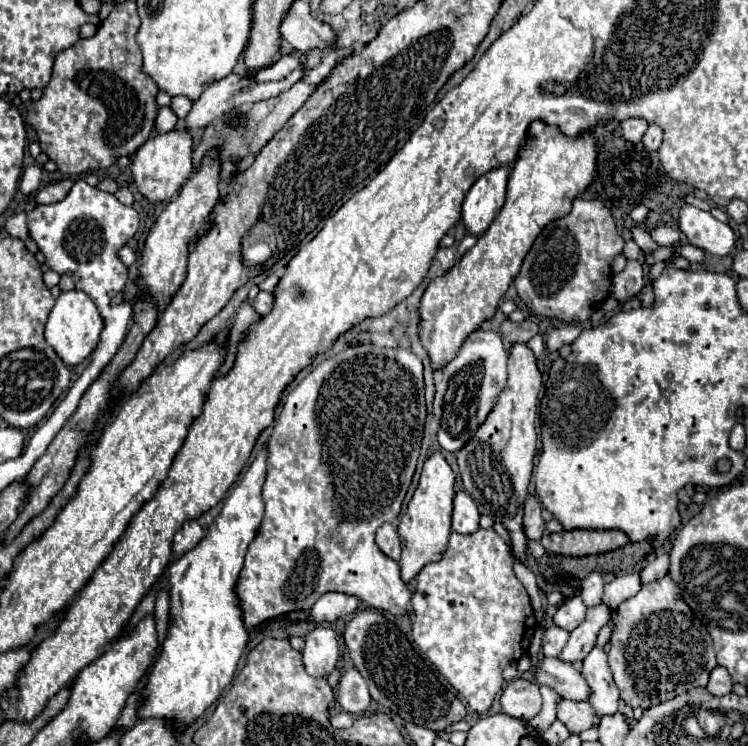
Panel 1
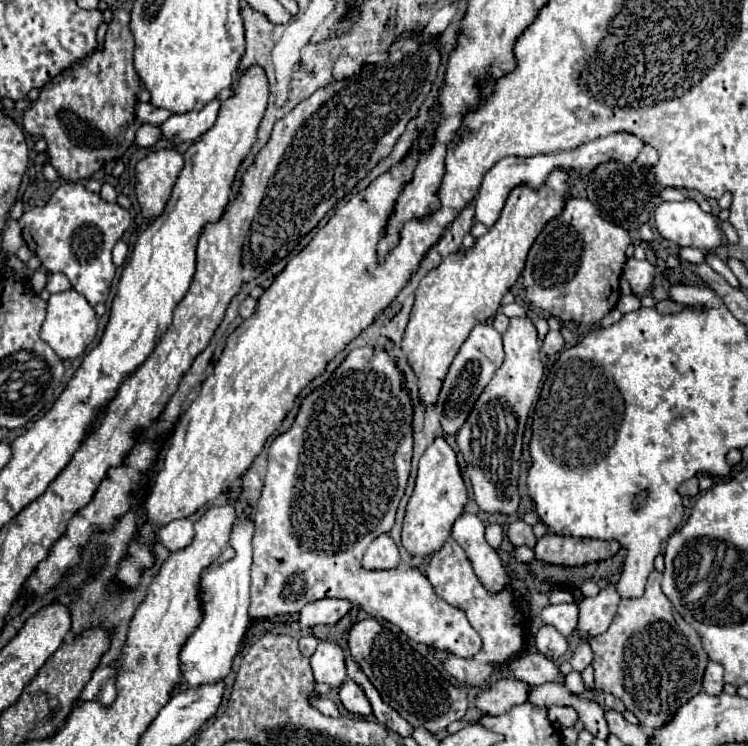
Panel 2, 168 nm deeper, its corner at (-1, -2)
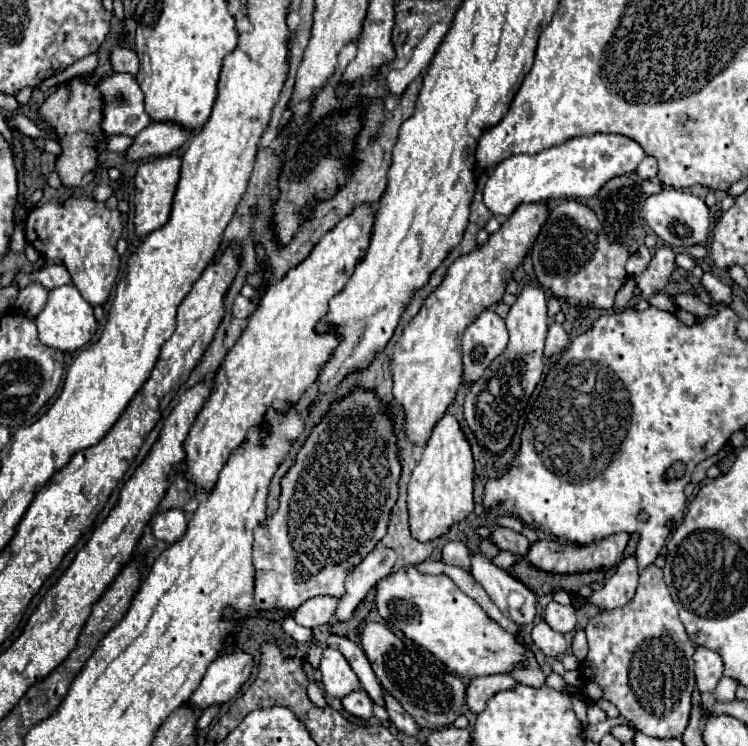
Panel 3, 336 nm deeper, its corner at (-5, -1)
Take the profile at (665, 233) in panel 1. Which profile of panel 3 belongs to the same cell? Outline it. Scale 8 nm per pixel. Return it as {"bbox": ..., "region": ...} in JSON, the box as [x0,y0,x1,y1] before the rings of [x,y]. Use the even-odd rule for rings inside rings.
{"bbox":[702,273,732,307],"region":[[[704,273],[702,285],[710,293],[710,301],[714,305],[726,305],[726,307],[730,307],[730,303],[732,303],[732,289],[728,285],[724,285],[718,277],[714,277],[710,273]]]}

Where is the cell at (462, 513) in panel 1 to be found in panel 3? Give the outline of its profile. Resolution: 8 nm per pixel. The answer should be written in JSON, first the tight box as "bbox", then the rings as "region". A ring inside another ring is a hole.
{"bbox":[472,551,536,627],"region":[[[478,551],[472,557],[472,577],[486,589],[494,605],[518,627],[530,625],[536,617],[536,595],[506,569],[496,567]]]}

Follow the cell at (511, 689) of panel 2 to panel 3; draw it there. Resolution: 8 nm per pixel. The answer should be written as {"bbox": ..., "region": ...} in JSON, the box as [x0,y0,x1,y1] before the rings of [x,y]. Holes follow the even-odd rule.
{"bbox":[466,673,514,713],"region":[[[506,673],[502,675],[488,675],[488,677],[474,677],[470,685],[466,687],[466,705],[472,713],[482,713],[486,707],[486,701],[504,689],[514,687],[514,679]]]}

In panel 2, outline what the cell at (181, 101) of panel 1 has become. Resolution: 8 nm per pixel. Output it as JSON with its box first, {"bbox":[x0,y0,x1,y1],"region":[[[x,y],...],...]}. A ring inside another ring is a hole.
{"bbox":[136,102,172,124],"region":[[[138,102],[136,104],[136,116],[142,120],[142,122],[146,122],[146,124],[162,124],[162,122],[166,122],[170,116],[172,116],[172,112],[170,110],[164,110],[164,108],[156,108],[156,106],[152,106],[152,104],[144,104],[144,102]]]}

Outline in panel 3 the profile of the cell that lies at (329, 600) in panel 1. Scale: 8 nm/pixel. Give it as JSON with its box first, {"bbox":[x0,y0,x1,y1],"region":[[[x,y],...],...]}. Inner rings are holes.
{"bbox":[292,597,338,627],"region":[[[312,597],[308,601],[304,601],[294,613],[292,617],[296,619],[298,625],[302,627],[320,627],[332,621],[334,617],[334,609],[338,605],[336,597]]]}

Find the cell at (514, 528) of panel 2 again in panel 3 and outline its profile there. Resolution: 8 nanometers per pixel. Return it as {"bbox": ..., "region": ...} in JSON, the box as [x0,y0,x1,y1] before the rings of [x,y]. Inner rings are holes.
{"bbox":[492,527,530,555],"region":[[[502,527],[492,529],[492,541],[496,543],[498,549],[510,551],[514,555],[526,555],[526,551],[530,547],[530,541],[524,535],[510,531],[510,529],[502,529]]]}

